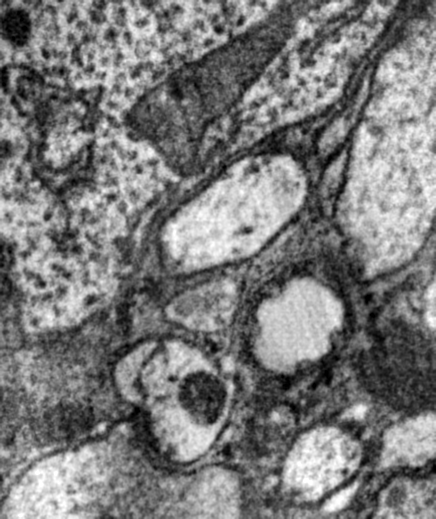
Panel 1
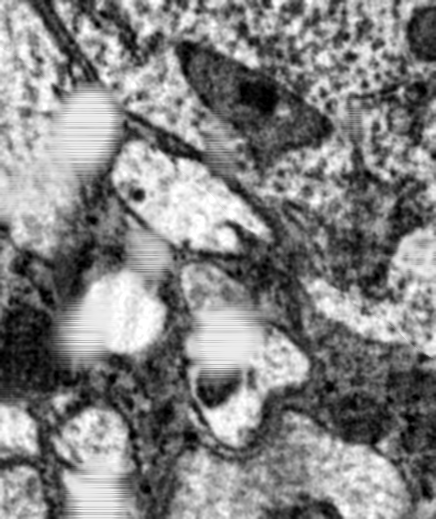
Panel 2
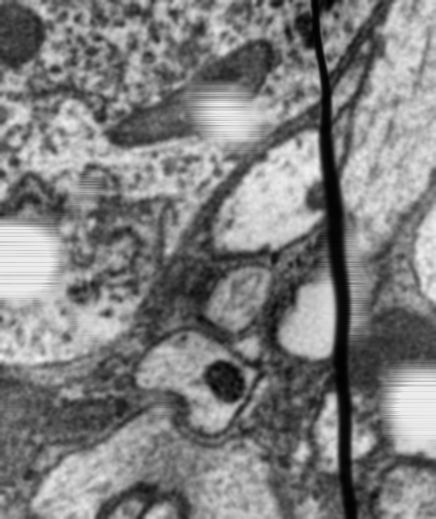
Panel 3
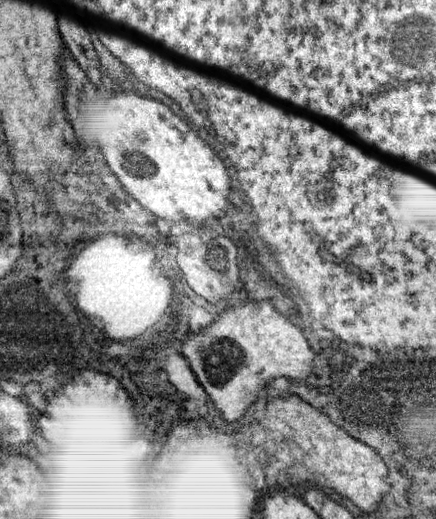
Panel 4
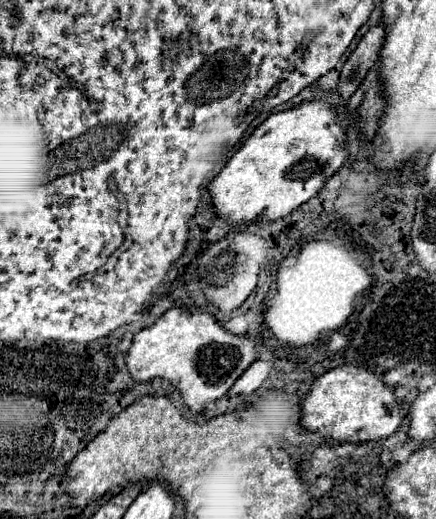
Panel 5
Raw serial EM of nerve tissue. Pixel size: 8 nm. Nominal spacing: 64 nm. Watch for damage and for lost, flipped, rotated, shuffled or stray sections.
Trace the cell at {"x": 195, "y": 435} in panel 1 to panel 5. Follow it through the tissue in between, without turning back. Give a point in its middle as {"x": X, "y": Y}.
{"x": 188, "y": 348}

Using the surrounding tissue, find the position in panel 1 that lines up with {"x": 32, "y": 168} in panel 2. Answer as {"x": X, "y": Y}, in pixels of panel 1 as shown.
{"x": 393, "y": 175}

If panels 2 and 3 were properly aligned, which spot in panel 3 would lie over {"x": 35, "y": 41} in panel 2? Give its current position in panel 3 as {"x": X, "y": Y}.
{"x": 405, "y": 29}

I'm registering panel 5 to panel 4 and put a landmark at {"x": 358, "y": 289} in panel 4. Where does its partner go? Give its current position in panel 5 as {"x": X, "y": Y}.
{"x": 84, "y": 291}

